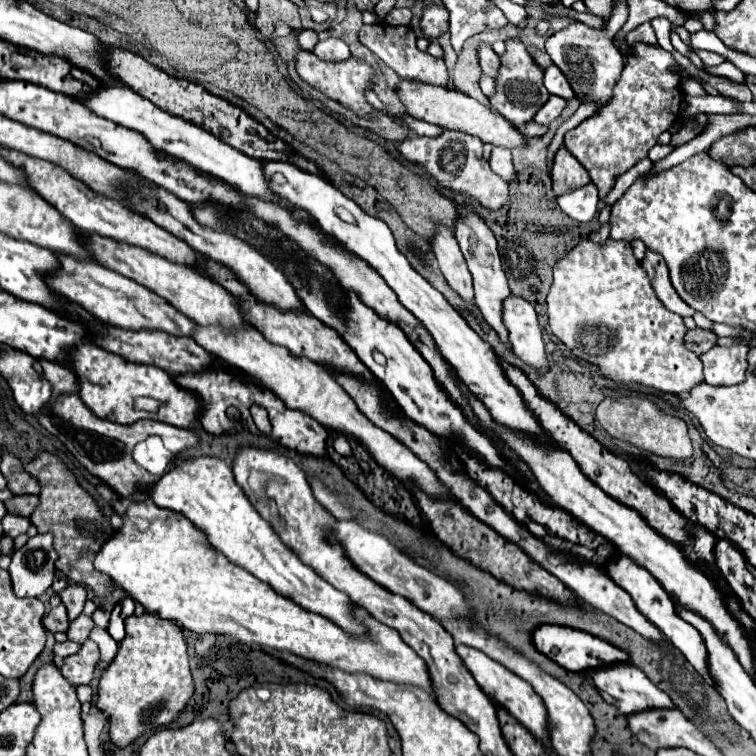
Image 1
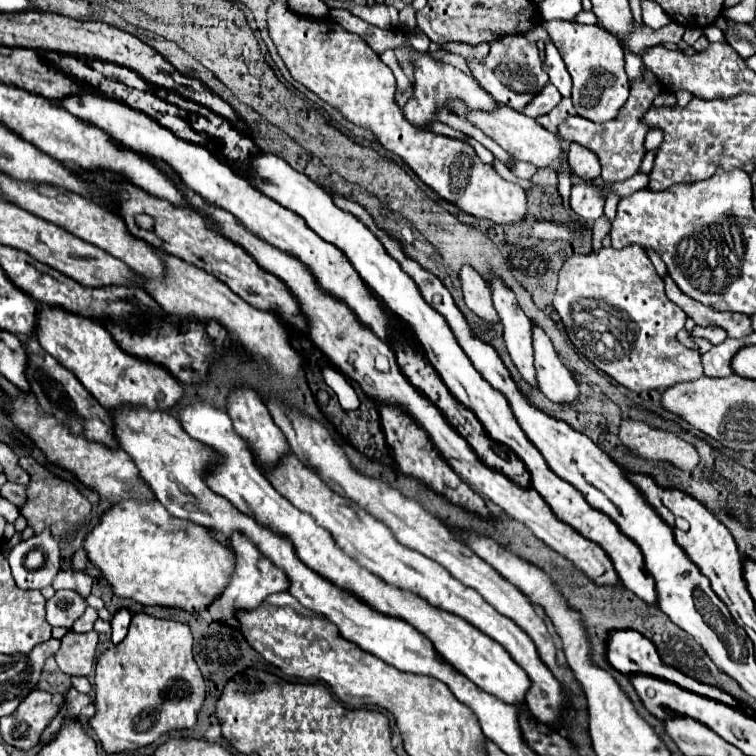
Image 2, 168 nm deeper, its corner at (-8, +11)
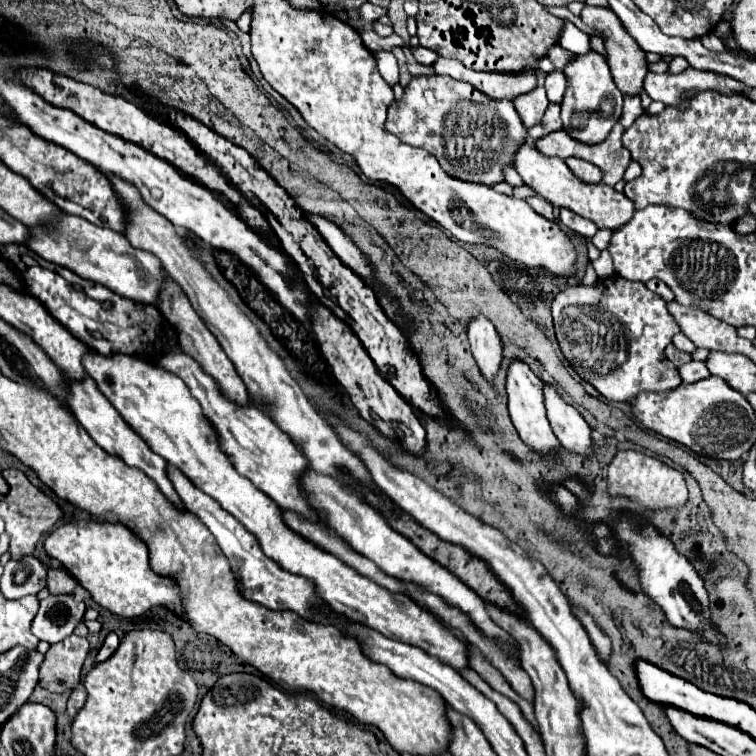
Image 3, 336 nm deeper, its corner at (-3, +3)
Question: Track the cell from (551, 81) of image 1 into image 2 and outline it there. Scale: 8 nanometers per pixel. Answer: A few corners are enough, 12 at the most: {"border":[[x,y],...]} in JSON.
{"border":[[547,40],[543,70],[549,82],[569,98],[571,76],[553,44]]}

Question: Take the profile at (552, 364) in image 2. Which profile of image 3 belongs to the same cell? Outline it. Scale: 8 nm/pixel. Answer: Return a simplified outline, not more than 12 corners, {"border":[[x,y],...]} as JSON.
{"border":[[548,384],[548,420],[560,444],[586,460],[594,456],[592,430],[574,406]]}

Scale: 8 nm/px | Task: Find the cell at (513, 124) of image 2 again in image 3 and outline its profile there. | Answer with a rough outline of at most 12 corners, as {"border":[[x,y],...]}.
{"border":[[518,150],[514,168],[544,200],[614,232],[636,210],[564,160]]}

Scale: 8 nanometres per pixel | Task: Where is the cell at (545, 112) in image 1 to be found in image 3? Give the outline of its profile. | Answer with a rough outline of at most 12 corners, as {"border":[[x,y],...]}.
{"border":[[542,86],[514,98],[526,128],[538,124],[548,100]]}

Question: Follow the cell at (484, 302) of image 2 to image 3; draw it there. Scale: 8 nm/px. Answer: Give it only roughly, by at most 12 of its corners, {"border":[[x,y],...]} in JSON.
{"border":[[484,316],[468,324],[468,338],[482,376],[494,382],[502,342]]}

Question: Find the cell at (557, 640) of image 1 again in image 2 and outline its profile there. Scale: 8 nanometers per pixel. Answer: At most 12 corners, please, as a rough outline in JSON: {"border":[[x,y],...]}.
{"border":[[611,630],[605,654],[621,674],[651,674],[739,708],[717,688],[663,664],[635,630]]}

